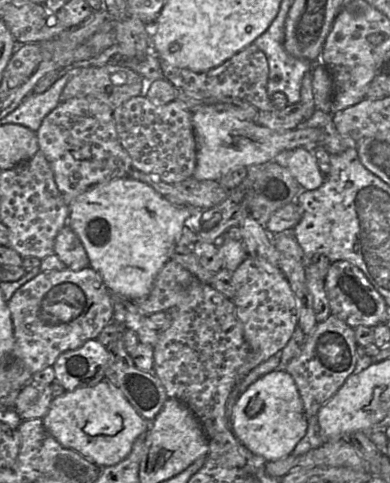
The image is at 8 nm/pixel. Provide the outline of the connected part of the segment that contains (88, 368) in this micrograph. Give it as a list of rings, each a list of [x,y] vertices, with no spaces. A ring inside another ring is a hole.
[[[98,339],[86,341],[81,347],[61,354],[53,365],[55,382],[66,391],[94,386],[105,379],[108,351]]]

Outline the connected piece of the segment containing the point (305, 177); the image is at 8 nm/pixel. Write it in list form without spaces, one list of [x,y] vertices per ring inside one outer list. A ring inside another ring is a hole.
[[[304,147],[283,151],[273,159],[289,170],[302,190],[314,190],[324,182],[312,152]]]

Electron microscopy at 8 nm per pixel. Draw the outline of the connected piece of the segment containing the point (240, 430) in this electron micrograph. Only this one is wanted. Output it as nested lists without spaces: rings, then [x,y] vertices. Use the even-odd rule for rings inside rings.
[[[276,369],[249,385],[232,408],[230,428],[242,445],[267,462],[290,455],[307,431],[303,403],[291,375]]]

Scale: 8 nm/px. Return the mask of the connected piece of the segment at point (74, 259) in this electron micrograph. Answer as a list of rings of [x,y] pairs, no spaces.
[[[67,224],[57,234],[54,244],[55,255],[73,270],[90,266],[90,260],[78,235]]]

